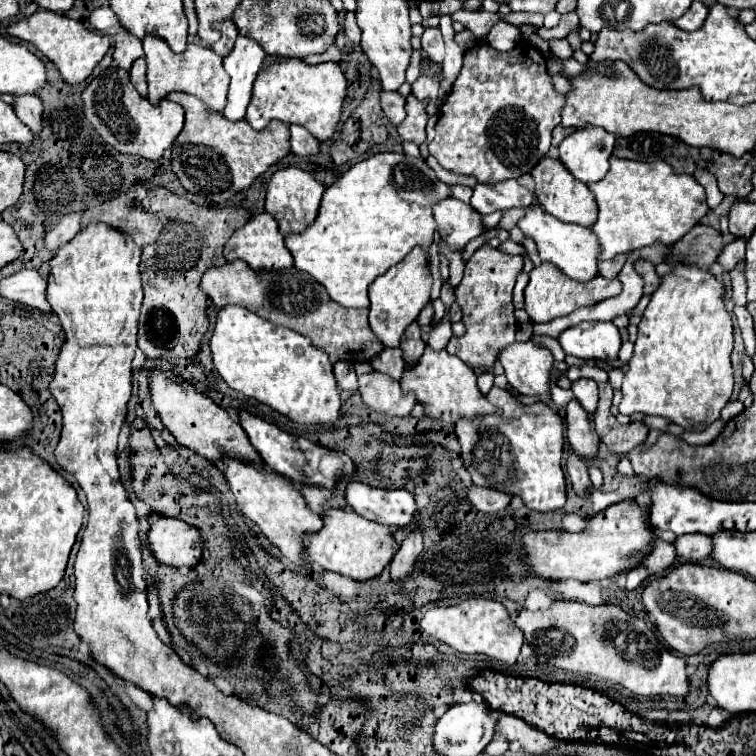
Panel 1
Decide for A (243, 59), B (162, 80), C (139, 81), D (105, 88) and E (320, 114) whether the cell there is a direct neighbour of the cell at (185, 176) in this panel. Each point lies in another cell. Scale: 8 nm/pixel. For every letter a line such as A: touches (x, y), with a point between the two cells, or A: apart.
A: touches (230, 119)
B: touches (197, 97)
C: apart
D: touches (183, 117)
E: touches (266, 125)

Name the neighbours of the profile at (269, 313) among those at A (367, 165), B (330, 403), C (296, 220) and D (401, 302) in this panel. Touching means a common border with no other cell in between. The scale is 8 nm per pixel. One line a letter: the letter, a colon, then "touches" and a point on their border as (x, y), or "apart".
A: touches (326, 291)
B: touches (282, 326)
C: apart
D: touches (372, 330)

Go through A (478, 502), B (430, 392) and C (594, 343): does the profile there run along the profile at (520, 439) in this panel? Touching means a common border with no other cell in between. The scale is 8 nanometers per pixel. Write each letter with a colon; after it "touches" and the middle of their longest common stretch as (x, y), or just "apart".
A: touches (493, 488)
B: touches (482, 414)
C: apart

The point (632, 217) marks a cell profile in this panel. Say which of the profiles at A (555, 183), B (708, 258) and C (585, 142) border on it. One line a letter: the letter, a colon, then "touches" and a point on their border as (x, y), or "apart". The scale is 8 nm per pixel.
A: touches (594, 202)
B: touches (685, 234)
C: touches (606, 171)

